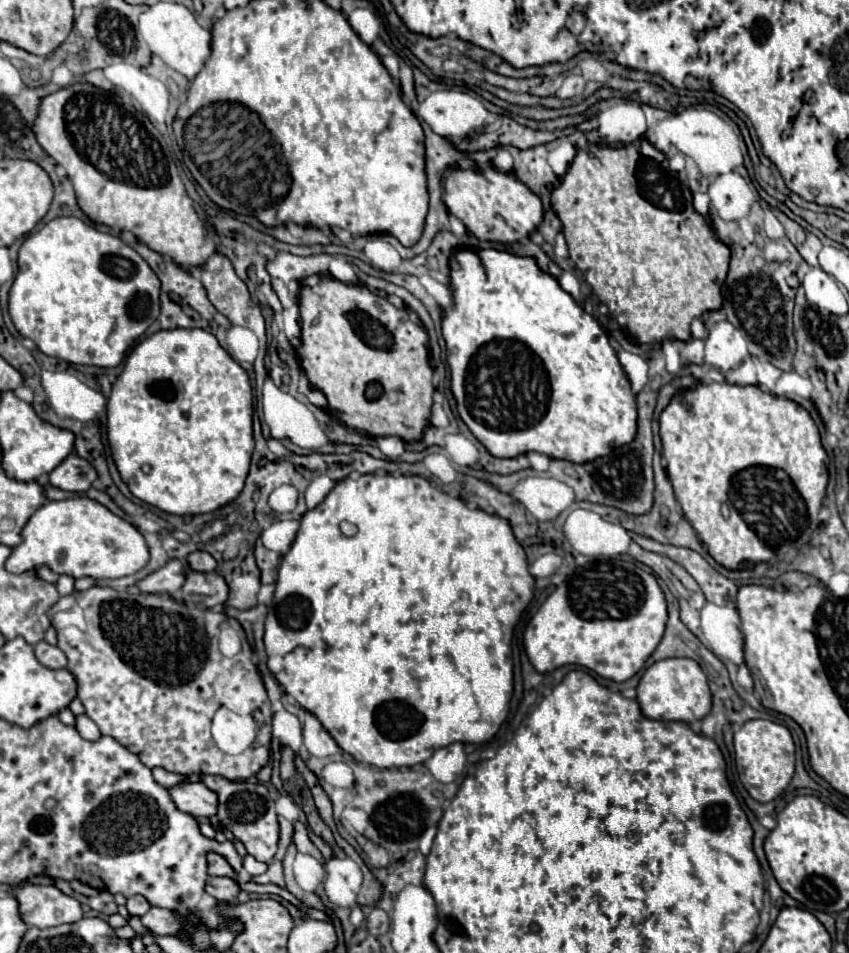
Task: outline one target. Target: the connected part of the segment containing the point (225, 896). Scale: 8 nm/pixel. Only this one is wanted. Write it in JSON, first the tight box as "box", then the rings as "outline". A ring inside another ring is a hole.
{"box":[205,876,241,902],"outline":[[[211,876],[207,880],[205,892],[211,894],[217,902],[233,902],[239,896],[241,888],[233,878],[213,878]]]}

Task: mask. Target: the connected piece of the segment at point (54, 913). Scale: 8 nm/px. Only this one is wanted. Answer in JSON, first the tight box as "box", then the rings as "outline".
{"box":[15,884,83,928],"outline":[[[25,884],[15,898],[21,902],[21,916],[29,926],[49,928],[83,918],[81,904],[55,886]]]}

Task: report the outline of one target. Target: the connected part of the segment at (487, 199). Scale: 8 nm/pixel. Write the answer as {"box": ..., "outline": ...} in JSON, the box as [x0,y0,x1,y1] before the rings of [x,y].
{"box":[443,166,543,244],"outline":[[[487,166],[485,170],[453,168],[443,184],[443,202],[473,236],[487,242],[511,244],[525,238],[543,220],[541,200],[519,182],[515,174],[501,172],[493,166]]]}

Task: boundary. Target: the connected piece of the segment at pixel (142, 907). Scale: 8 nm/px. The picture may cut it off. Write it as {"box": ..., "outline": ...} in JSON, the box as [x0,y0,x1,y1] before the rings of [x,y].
{"box":[127,896,151,916],"outline":[[[131,896],[131,898],[127,900],[127,910],[129,910],[133,916],[143,916],[149,908],[151,908],[151,904],[149,904],[143,896]]]}

